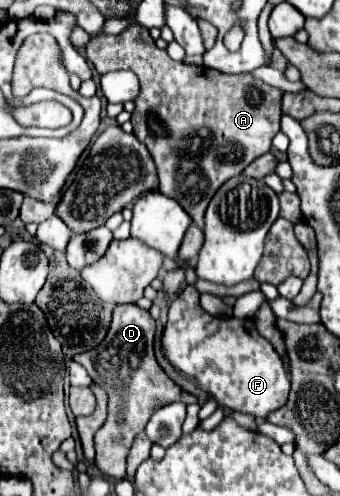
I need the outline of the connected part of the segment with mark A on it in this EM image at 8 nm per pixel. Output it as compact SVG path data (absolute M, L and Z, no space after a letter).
M130 26L118 36L102 36L90 40L86 46L86 56L100 75L112 70L130 70L138 76L140 94L134 100L136 108L132 112L134 134L142 144L146 144L156 162L160 192L174 198L192 216L198 228L204 228L204 212L214 192L226 180L240 176L252 160L270 150L272 138L280 130L282 92L260 80L254 80L250 74L234 76L214 72L206 66L188 66L184 62L174 62L166 50L160 50L154 44L148 28L144 26Z

